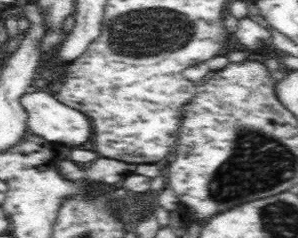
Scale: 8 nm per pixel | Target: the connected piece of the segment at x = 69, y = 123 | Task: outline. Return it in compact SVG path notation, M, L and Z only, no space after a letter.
M53 92L25 93L19 102L26 112L26 128L30 133L57 145L80 146L87 142L91 134L87 118L59 102Z

